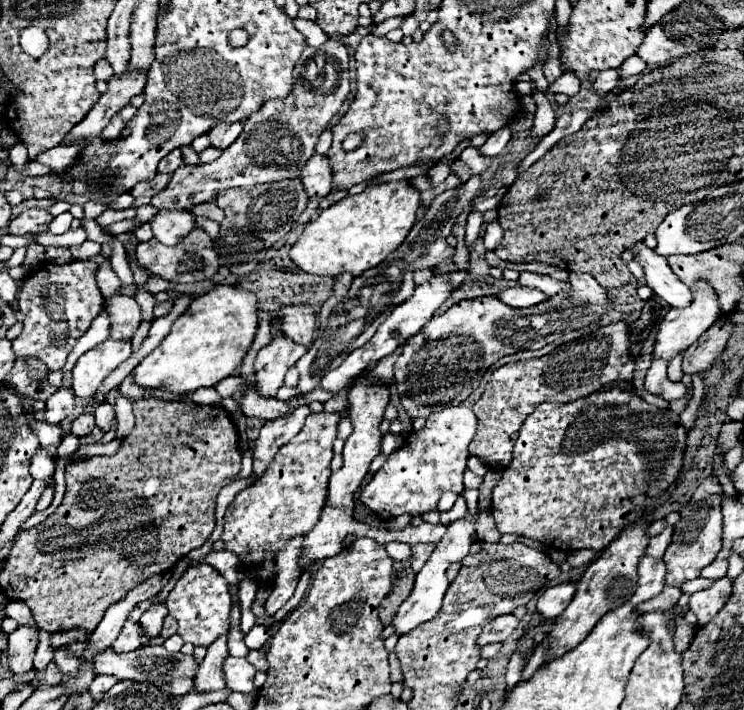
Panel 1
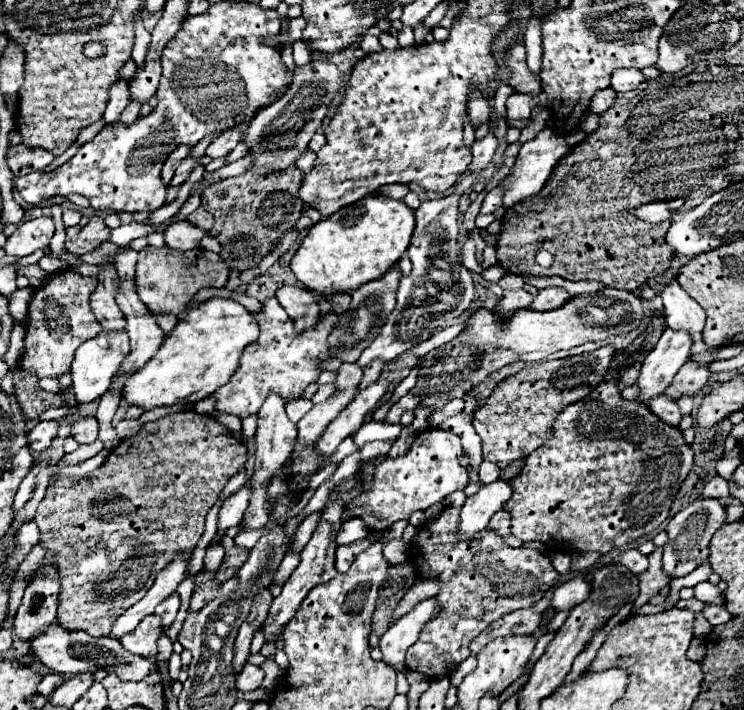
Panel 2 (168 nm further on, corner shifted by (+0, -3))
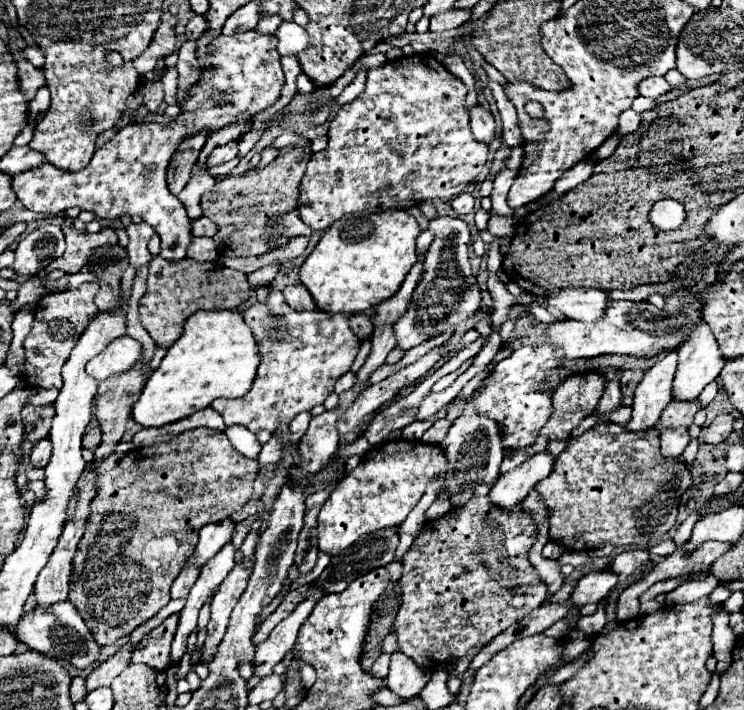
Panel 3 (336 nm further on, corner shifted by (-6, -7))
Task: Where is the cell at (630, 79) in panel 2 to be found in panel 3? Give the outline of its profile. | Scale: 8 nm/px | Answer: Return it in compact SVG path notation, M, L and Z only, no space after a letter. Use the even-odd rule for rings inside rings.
M647 77L647 81L643 81L643 85L639 85L639 93L643 97L659 97L667 91L671 91L673 87L665 81L665 77Z

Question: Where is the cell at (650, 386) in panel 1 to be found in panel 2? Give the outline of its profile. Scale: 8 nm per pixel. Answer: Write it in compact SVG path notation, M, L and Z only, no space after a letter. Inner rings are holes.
M657 395L653 399L649 399L649 409L653 413L657 413L657 417L661 417L665 423L671 423L671 425L679 425L681 421L681 411L677 407L677 403L667 397L667 395Z

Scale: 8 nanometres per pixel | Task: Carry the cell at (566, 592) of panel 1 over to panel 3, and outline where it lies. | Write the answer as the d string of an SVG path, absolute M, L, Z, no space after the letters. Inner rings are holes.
M609 569L587 573L577 583L577 587L571 595L571 601L579 607L583 607L587 603L599 603L609 595L609 591L617 585L617 581L619 581L619 577Z

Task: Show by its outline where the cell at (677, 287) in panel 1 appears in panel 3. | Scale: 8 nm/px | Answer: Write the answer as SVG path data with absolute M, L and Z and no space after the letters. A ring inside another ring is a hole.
M701 321L691 337L679 347L679 367L673 381L673 399L693 401L699 393L719 377L725 357L719 353L717 341L705 321Z

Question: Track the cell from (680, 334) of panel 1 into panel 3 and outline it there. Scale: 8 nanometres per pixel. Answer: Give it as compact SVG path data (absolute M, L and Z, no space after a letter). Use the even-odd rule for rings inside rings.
M677 351L667 353L655 367L651 367L641 383L635 389L633 397L633 413L631 421L627 423L629 431L645 431L655 425L671 401L671 387L673 387L673 377L677 371Z

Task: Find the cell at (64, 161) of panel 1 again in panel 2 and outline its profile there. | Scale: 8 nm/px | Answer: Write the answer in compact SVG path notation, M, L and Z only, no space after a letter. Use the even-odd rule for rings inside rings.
M15 145L7 153L7 165L15 177L47 169L53 161L55 161L53 153L45 149L27 149L25 145Z

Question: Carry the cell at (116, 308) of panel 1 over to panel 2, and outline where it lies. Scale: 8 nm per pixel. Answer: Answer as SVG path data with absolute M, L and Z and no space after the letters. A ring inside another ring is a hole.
M103 263L97 279L99 279L99 285L93 291L91 309L97 317L97 321L103 325L103 329L119 331L125 327L125 315L121 313L119 305L115 303L115 295L117 295L121 279L117 277L113 263Z

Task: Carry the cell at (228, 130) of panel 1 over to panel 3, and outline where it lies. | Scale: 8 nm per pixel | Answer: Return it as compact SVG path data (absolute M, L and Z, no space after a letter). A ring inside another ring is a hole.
M233 141L233 143L227 143L227 145L223 145L223 147L217 147L217 149L209 155L207 165L221 165L221 163L227 163L227 161L231 161L231 159L235 159L235 157L237 157L237 143Z

